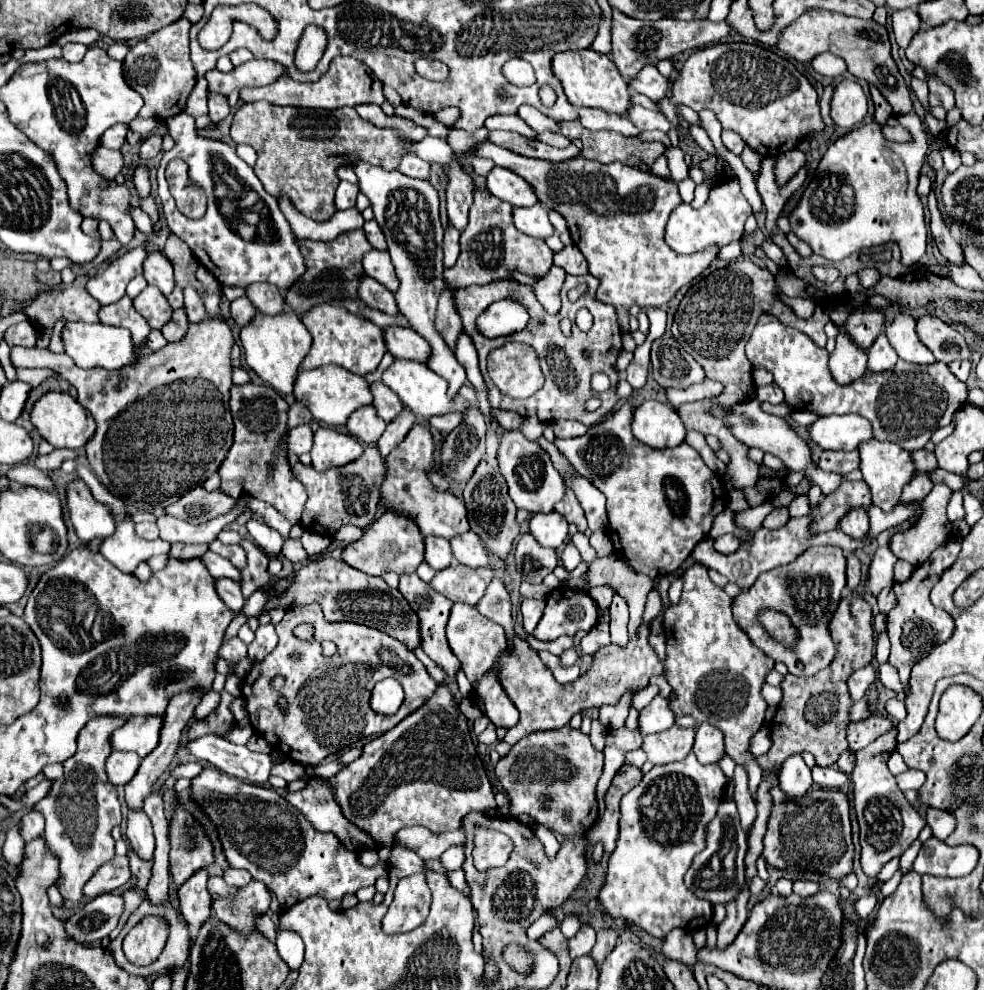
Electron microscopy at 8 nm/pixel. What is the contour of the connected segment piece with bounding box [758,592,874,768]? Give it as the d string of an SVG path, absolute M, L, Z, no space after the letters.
M846 594L830 624L828 624L830 636L836 644L836 656L832 664L820 672L816 672L810 678L798 678L792 674L786 674L782 682L782 702L776 710L776 716L770 726L772 736L772 748L766 756L760 756L758 762L762 768L778 766L788 756L796 752L810 750L816 758L818 766L832 766L838 756L848 748L846 742L846 726L848 726L848 708L852 706L846 680L852 672L858 668L864 668L872 660L874 652L874 630L872 630L872 612L870 604L858 594Z

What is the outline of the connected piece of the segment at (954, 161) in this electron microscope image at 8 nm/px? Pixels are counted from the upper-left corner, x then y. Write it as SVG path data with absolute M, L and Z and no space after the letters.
M944 148L944 152L942 152L942 156L944 156L944 168L948 170L948 172L952 172L952 170L956 170L958 166L960 166L960 154L954 150L954 148Z

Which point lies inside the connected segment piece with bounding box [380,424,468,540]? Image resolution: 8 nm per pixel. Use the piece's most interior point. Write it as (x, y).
(407, 490)

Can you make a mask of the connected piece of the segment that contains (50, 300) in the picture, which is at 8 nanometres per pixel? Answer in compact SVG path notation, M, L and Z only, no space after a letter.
M68 286L64 290L42 292L38 298L24 310L30 318L36 318L40 328L54 326L58 318L98 322L100 304L86 292L84 286Z

